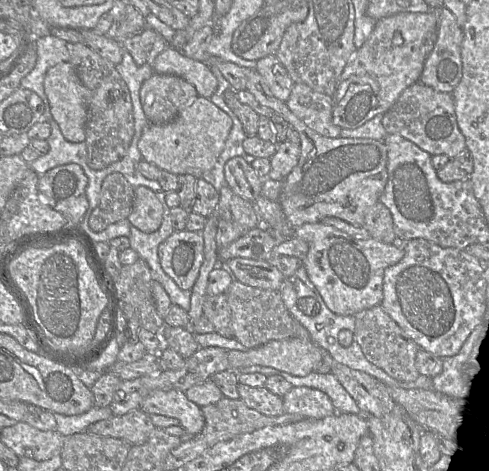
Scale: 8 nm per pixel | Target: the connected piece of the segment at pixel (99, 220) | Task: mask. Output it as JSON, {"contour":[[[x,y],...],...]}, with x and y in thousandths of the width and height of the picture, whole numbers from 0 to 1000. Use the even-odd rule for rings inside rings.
{"contour":[[[241,365],[211,382],[204,427],[182,461],[190,490],[211,490],[221,478],[260,465],[274,425],[274,397]]]}

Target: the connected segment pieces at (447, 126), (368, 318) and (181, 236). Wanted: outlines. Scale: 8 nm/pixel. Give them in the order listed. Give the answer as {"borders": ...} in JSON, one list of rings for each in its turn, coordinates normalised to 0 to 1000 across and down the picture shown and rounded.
{"borders":[[[[861,174],[824,193],[802,229],[785,242],[781,261],[793,285],[824,289],[883,331],[912,329],[926,340],[955,318],[953,295],[937,268],[924,200],[894,193]]],[[[779,648],[742,658],[726,673],[726,709],[744,758],[816,811],[845,811],[861,796],[851,779],[853,730],[783,660]]],[[[356,490],[323,524],[323,544],[335,577],[372,616],[391,616],[417,552],[415,495]]]]}

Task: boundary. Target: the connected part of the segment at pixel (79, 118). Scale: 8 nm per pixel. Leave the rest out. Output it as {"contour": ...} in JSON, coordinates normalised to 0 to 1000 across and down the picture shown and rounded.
{"contour":[[[125,132],[100,144],[88,183],[102,240],[129,291],[141,301],[174,301],[182,193],[164,172],[149,138]]]}

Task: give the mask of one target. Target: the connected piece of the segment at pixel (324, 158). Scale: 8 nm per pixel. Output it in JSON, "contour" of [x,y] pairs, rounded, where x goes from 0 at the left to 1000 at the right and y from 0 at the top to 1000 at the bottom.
{"contour":[[[524,146],[513,151],[503,191],[515,197],[534,223],[575,244],[613,287],[616,327],[609,348],[579,382],[569,425],[589,473],[605,486],[628,473],[652,473],[667,461],[685,461],[722,480],[742,482],[751,448],[775,427],[793,382],[791,312],[785,299],[757,293],[673,293],[646,282],[613,255],[583,217],[556,200]]]}

